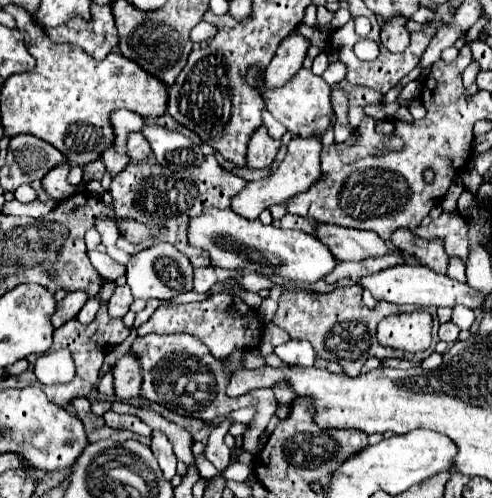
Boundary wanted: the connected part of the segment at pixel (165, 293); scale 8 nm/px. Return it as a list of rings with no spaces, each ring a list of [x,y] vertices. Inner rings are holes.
[[[158,242],[158,244],[144,248],[142,252],[134,254],[130,258],[130,262],[126,264],[126,278],[128,278],[128,286],[132,288],[134,298],[140,298],[140,300],[150,300],[150,298],[170,300],[170,298],[174,298],[182,292],[192,290],[194,268],[188,262],[188,258],[184,254],[180,254],[172,244]]]

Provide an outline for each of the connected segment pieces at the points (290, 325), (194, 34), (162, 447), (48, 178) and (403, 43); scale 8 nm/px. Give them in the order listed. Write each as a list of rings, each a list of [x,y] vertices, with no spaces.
[[[346,286],[346,288],[334,288],[324,294],[284,292],[280,296],[278,310],[272,318],[272,324],[286,330],[290,338],[308,340],[314,346],[316,356],[338,362],[346,376],[356,378],[360,374],[362,364],[372,356],[374,358],[404,358],[406,356],[406,352],[384,348],[376,340],[376,324],[390,314],[396,314],[394,304],[378,302],[378,308],[368,310],[362,304],[362,288]]]
[[[200,22],[192,32],[190,32],[190,40],[192,42],[204,42],[208,38],[216,36],[216,26],[208,24],[208,22]]]
[[[152,430],[150,448],[160,462],[164,478],[172,480],[176,474],[176,456],[174,456],[174,450],[172,450],[172,444],[168,442],[168,438],[164,438],[164,434],[160,434],[158,430]]]
[[[60,164],[60,166],[56,166],[56,170],[50,170],[50,172],[44,176],[44,180],[42,180],[44,192],[50,194],[50,198],[54,198],[54,200],[58,200],[58,202],[64,200],[64,198],[70,198],[70,196],[76,192],[76,188],[70,186],[68,180],[66,180],[68,170],[70,170],[68,164]]]
[[[390,18],[386,20],[384,28],[380,30],[380,40],[390,52],[402,52],[406,50],[410,42],[410,32],[406,30],[408,18]]]

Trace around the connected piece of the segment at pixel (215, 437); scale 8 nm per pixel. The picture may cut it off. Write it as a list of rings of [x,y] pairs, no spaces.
[[[224,420],[218,426],[214,426],[212,432],[210,432],[210,438],[206,442],[204,456],[216,466],[218,472],[226,470],[228,464],[230,464],[230,448],[224,444],[224,436],[226,436],[230,424],[232,424],[230,420]]]

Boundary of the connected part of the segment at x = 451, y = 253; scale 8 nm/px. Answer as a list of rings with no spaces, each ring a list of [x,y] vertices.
[[[458,210],[452,212],[442,212],[440,218],[432,220],[426,228],[416,226],[408,228],[412,234],[418,238],[438,238],[444,244],[444,252],[448,258],[460,258],[464,264],[468,260],[468,250],[470,250],[470,238],[468,238],[468,222],[464,214]]]

